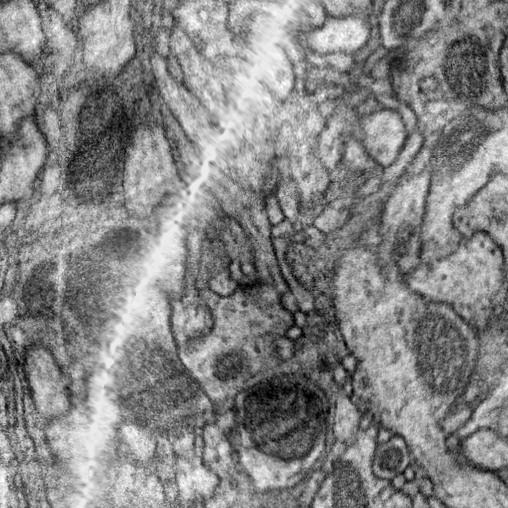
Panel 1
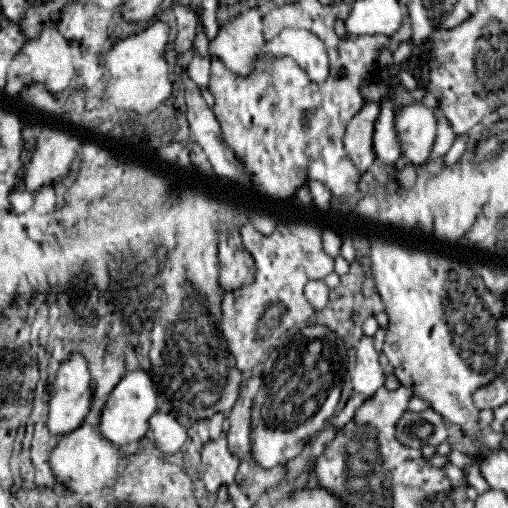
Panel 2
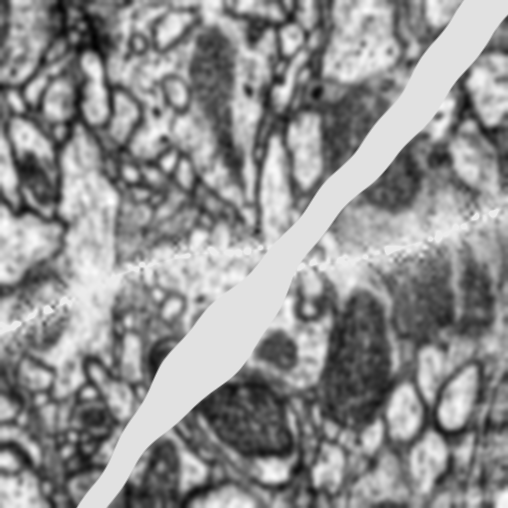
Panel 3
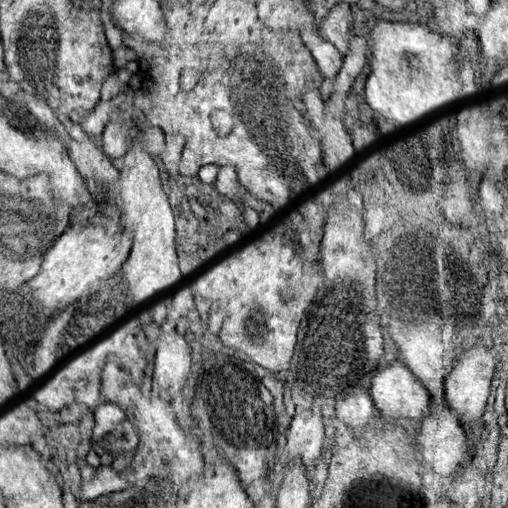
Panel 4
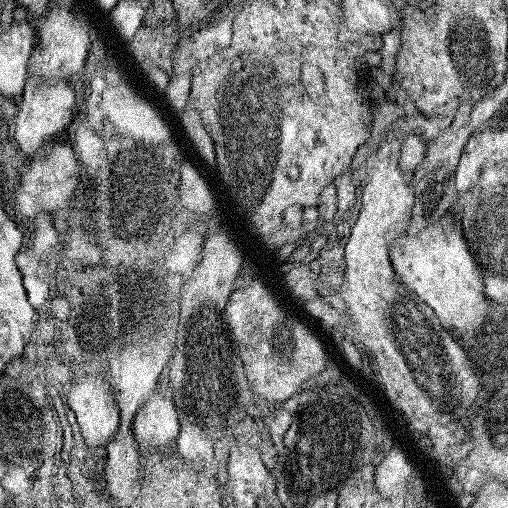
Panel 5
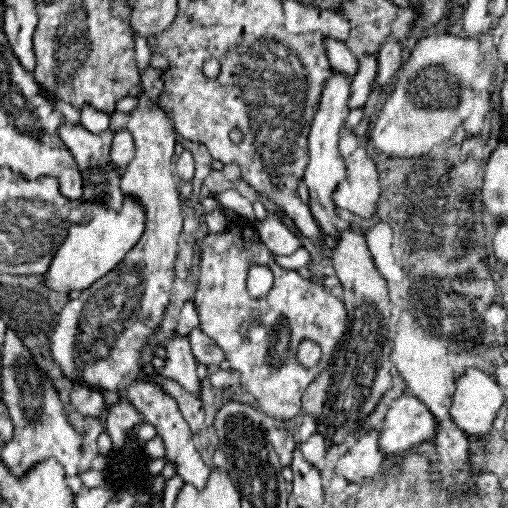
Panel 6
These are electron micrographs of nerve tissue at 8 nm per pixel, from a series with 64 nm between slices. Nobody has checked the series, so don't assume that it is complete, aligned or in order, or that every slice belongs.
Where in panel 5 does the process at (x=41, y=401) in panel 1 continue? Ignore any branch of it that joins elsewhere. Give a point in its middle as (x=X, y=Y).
(x=97, y=416)

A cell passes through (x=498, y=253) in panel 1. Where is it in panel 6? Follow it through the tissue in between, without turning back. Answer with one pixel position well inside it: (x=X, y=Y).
(x=98, y=243)

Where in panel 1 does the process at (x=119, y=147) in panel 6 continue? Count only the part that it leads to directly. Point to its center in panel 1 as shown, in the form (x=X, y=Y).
(x=380, y=130)

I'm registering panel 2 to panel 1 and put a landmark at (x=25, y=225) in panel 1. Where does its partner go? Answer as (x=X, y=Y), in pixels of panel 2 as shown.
(x=69, y=213)

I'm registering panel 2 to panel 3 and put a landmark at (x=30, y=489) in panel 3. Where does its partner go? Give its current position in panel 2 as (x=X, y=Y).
(x=484, y=502)

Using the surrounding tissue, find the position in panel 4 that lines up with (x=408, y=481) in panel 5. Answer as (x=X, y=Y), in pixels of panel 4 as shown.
(x=168, y=462)

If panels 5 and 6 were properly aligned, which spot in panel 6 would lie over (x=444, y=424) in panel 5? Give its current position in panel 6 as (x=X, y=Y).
(x=85, y=398)

